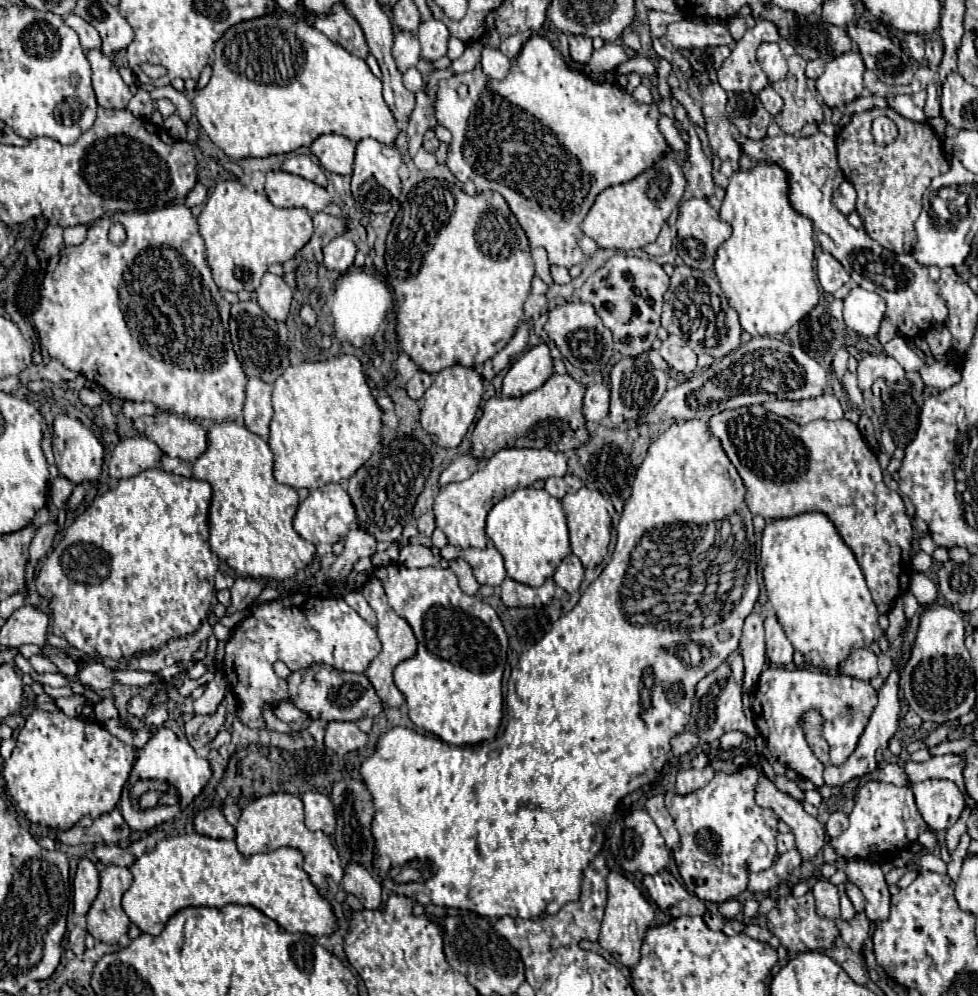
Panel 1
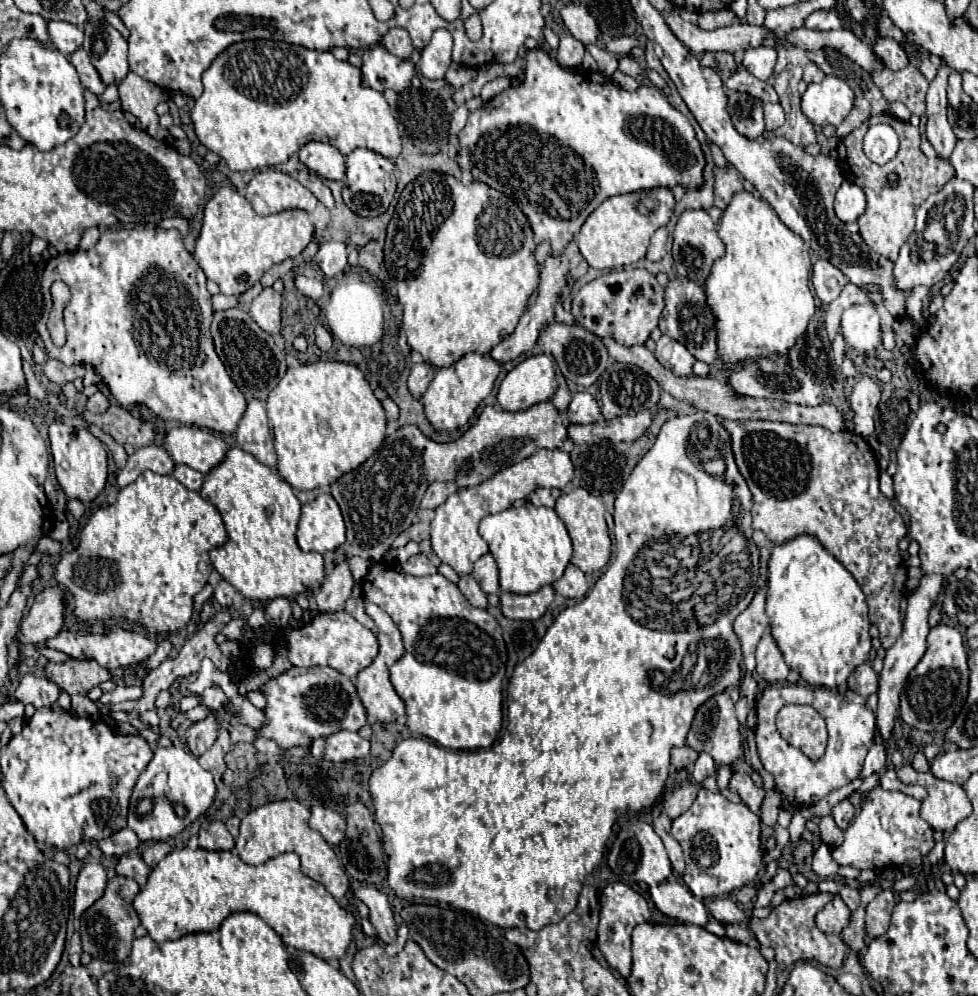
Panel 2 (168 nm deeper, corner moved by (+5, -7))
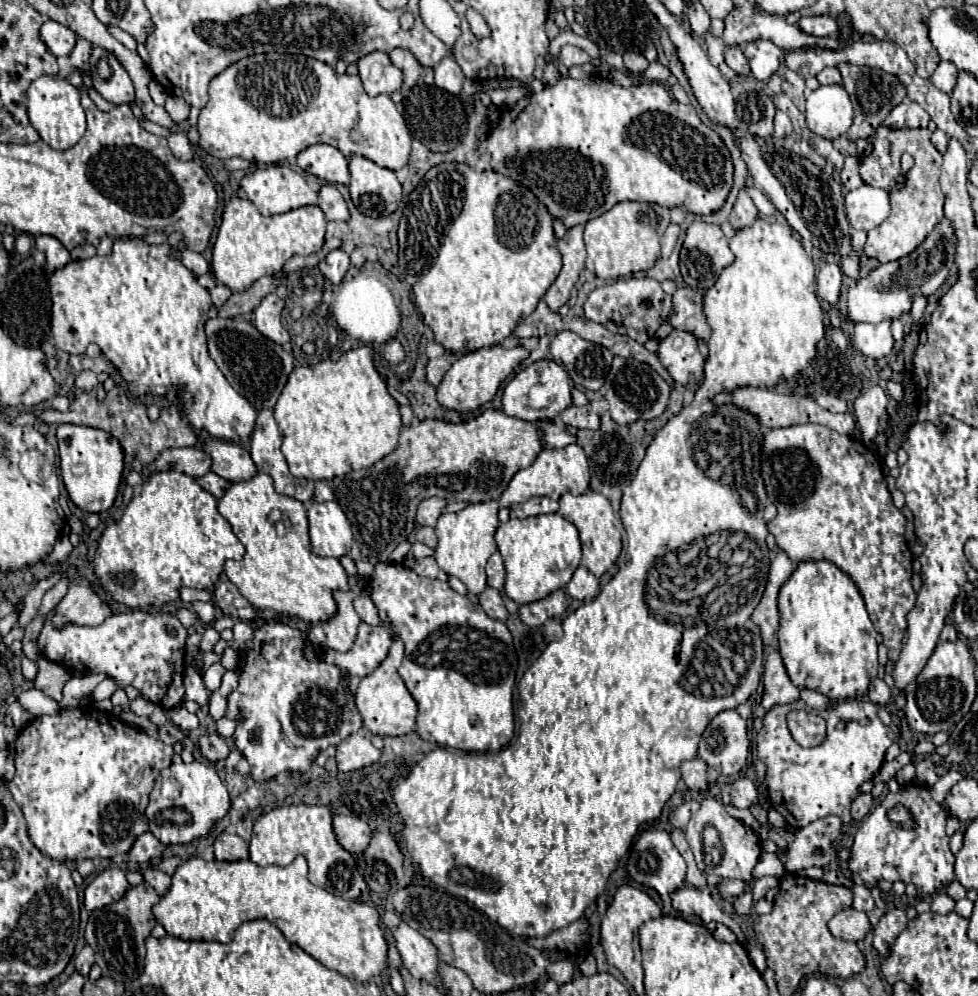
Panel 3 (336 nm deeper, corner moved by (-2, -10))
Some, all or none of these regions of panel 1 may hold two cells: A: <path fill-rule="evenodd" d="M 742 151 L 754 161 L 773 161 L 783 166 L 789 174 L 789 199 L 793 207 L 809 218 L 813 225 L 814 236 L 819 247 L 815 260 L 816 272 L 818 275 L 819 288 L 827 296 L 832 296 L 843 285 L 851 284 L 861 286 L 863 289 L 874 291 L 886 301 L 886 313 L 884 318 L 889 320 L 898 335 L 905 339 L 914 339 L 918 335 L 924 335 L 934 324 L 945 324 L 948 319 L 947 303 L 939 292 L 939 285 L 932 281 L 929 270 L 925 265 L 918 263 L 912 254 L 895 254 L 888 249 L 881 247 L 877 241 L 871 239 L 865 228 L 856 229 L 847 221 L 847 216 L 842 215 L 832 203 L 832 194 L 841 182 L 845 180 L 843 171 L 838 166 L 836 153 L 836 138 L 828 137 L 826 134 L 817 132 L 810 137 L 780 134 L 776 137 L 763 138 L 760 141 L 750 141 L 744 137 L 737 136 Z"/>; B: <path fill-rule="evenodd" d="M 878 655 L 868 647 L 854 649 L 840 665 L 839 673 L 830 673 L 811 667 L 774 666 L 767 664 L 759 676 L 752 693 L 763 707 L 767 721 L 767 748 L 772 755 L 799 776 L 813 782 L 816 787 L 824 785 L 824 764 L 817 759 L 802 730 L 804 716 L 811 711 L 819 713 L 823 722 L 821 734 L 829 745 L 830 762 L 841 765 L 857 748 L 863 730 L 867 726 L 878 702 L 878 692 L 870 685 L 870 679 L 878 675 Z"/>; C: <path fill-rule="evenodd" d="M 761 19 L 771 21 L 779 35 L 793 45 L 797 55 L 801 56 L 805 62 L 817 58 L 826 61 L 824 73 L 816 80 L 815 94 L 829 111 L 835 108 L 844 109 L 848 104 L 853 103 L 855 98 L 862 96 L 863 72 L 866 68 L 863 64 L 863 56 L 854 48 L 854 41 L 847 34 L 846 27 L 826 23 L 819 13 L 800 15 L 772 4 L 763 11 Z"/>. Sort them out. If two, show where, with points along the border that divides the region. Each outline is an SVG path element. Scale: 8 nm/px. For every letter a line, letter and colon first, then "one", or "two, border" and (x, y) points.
A: two, border (820, 250), (830, 252), (848, 273), (852, 282)
B: two, border (839, 673), (861, 678), (869, 682)
C: two, border (853, 48), (839, 53), (826, 62)

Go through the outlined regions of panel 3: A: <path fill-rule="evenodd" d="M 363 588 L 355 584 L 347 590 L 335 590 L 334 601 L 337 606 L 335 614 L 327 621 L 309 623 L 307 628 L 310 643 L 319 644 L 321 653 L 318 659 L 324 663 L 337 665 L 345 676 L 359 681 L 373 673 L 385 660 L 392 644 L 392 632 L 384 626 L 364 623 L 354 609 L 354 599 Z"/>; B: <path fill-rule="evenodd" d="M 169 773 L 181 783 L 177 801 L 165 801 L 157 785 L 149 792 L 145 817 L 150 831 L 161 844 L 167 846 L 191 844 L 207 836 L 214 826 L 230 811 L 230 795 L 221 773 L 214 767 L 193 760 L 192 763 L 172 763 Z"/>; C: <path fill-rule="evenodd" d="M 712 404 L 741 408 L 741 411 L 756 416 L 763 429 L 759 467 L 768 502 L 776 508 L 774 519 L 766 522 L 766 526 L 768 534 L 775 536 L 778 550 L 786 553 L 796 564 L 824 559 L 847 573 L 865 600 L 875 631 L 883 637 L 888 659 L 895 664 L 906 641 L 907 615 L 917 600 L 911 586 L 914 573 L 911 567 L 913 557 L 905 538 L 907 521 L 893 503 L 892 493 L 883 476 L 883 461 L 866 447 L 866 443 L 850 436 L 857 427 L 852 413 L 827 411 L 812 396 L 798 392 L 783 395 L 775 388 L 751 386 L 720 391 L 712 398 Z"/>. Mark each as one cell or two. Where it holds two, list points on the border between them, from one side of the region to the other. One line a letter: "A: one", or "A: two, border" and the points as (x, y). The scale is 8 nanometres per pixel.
A: two, border (361, 620), (357, 625), (356, 636), (347, 650), (334, 650), (324, 645), (321, 647)
B: one
C: two, border (763, 429), (766, 427), (775, 428), (813, 422), (823, 424), (838, 432), (849, 435)

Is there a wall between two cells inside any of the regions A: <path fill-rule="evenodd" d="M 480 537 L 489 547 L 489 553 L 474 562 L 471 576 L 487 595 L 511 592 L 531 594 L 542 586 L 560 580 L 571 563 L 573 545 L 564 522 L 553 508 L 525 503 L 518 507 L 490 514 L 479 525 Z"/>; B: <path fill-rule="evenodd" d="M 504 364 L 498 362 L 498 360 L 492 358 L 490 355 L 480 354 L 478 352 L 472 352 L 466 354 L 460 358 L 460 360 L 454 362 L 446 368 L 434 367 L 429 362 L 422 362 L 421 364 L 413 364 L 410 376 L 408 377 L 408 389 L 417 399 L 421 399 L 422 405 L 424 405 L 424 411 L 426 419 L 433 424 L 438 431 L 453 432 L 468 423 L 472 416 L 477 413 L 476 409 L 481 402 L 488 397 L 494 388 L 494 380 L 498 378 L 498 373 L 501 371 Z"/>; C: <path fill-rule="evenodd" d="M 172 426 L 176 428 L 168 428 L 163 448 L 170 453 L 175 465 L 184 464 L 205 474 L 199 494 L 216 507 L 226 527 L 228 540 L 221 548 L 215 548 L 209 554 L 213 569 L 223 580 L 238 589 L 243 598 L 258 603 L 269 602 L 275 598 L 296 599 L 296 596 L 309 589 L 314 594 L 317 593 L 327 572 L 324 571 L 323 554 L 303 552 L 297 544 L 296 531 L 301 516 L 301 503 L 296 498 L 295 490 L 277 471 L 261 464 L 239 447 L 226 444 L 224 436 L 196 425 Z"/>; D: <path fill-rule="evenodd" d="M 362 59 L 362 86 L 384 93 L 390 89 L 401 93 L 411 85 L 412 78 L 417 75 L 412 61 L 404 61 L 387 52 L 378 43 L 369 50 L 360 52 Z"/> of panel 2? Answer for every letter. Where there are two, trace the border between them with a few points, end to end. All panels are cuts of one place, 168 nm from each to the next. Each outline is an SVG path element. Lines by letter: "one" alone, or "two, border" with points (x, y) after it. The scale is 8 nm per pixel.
A: two, border (488, 553), (497, 566), (498, 582), (501, 590)
B: two, border (437, 369), (429, 384), (421, 398)
C: two, border (232, 445), (225, 453), (223, 460), (205, 475)
D: one

